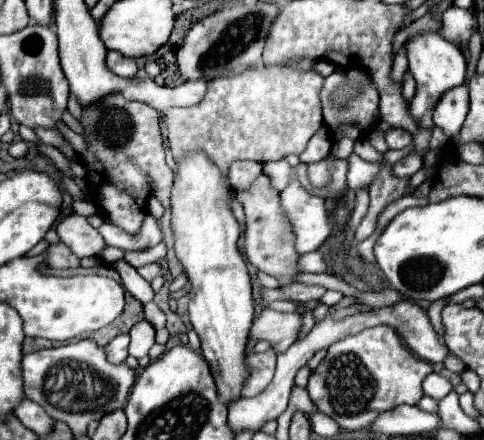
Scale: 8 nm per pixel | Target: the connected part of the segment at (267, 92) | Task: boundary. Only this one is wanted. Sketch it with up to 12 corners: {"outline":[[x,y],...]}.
{"outline":[[252,66],[164,116],[174,158],[300,156],[322,126],[314,70]]}

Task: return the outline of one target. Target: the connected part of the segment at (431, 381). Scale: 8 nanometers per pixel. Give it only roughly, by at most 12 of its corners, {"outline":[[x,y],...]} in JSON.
{"outline":[[436,372],[424,380],[424,394],[434,400],[452,390],[448,378]]}

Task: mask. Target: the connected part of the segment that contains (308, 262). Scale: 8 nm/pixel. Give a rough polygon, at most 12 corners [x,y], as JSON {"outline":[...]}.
{"outline":[[322,252],[304,254],[298,262],[304,272],[326,272]]}

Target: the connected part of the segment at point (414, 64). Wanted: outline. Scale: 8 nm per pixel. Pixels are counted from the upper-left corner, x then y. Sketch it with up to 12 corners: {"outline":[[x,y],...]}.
{"outline":[[440,32],[404,42],[416,96],[410,112],[432,128],[440,96],[464,84],[466,58]]}

